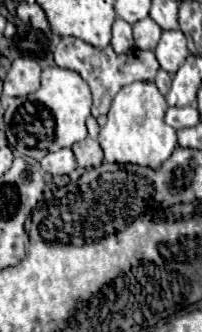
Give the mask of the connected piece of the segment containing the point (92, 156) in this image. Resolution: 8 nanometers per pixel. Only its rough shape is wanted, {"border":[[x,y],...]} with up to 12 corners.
{"border":[[87,120],[87,138],[71,146],[77,166],[91,168],[103,162],[97,142],[99,126]]}

